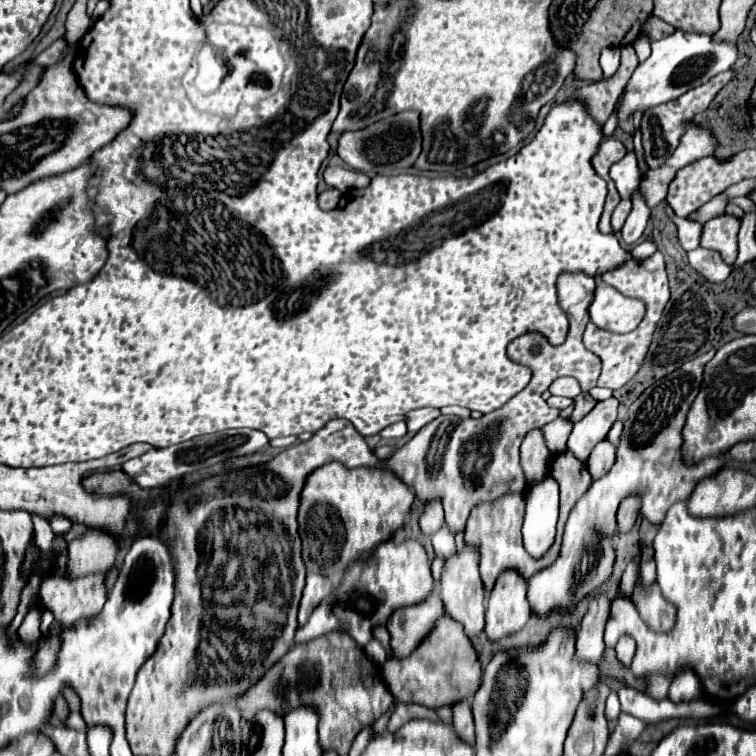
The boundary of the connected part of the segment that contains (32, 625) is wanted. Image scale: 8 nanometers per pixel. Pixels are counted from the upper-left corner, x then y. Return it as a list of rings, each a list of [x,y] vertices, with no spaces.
[[[31,606],[29,614],[25,616],[21,628],[19,628],[19,638],[25,644],[34,644],[41,637],[40,631],[41,606]]]

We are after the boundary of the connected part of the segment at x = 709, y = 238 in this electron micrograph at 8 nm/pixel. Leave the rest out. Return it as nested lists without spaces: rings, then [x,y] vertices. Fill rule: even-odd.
[[[717,216],[711,218],[701,232],[701,246],[709,250],[717,250],[721,258],[728,265],[733,266],[737,258],[737,232],[739,232],[739,220],[733,216]]]

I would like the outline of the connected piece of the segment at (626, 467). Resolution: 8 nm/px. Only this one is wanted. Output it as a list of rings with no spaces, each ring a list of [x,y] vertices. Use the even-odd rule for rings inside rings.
[[[707,352],[685,362],[679,370],[671,372],[663,380],[649,386],[629,406],[629,416],[625,420],[613,468],[605,476],[595,480],[571,510],[571,516],[565,524],[559,558],[551,566],[547,566],[547,570],[541,570],[529,580],[531,610],[535,610],[541,616],[547,616],[547,612],[553,608],[571,610],[585,594],[593,594],[593,590],[603,584],[603,580],[611,574],[613,568],[615,554],[611,548],[611,536],[615,526],[615,512],[623,498],[639,494],[643,500],[643,516],[659,524],[665,518],[671,504],[687,500],[687,496],[693,492],[695,484],[701,478],[715,474],[725,464],[725,456],[721,456],[705,458],[695,466],[685,466],[679,450],[685,414],[695,394],[699,392],[703,368],[713,358],[713,354],[715,352]]]

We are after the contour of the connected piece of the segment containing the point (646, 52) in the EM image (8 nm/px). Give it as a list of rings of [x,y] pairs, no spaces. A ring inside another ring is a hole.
[[[647,36],[639,37],[634,43],[633,47],[636,51],[639,63],[645,61],[651,53],[651,42]]]

